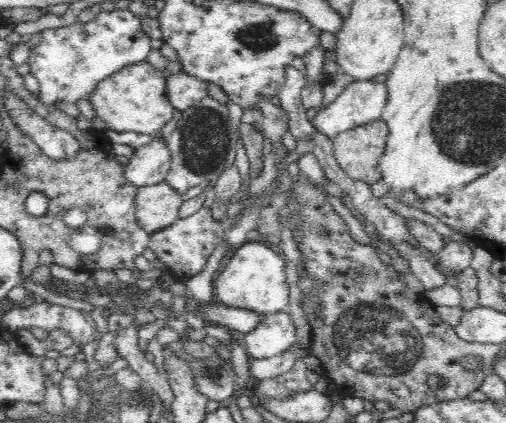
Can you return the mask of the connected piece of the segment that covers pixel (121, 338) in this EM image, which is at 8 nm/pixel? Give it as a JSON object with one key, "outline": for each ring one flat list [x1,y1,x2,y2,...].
{"outline":[[131,323,116,332,113,340,114,349,122,360,126,360,125,365,134,368,136,373,142,375,144,382,151,386,153,391,160,396,162,402,172,403,173,392,167,383,167,378,164,374,157,373,156,368,145,359,144,352,139,348,139,329]]}

